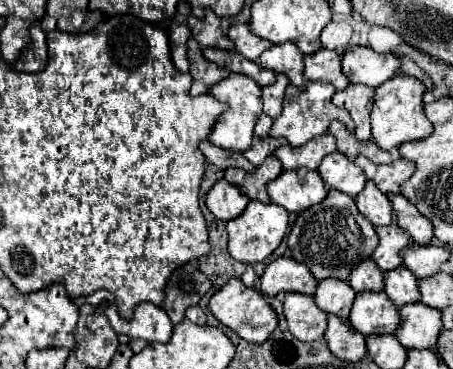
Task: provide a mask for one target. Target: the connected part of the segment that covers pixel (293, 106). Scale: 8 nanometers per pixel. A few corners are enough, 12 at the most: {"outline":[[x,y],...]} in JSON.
{"outline":[[330,82],[286,88],[270,136],[292,146],[324,134],[332,120],[354,130],[352,116],[332,104]]}

